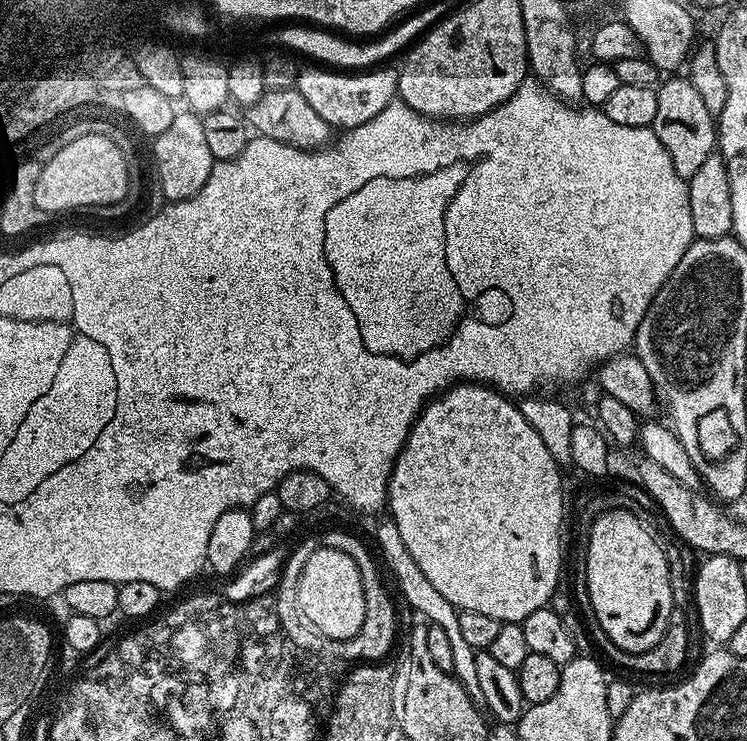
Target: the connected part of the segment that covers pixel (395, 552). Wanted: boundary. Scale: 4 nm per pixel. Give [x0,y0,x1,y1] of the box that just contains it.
[376,518,483,706]

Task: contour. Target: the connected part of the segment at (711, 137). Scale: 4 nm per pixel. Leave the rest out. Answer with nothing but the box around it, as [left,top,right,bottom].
[652,75,718,179]

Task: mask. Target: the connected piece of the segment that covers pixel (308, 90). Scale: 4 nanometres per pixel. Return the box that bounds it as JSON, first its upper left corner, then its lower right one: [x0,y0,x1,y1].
[294,66,397,130]

